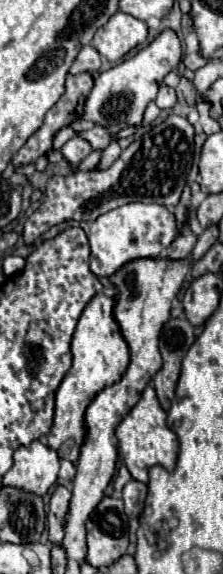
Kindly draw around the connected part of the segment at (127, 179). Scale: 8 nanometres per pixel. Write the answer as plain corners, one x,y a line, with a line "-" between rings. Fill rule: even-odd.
169,115
163,123
151,127
151,139
149,131
143,133
143,137
135,139
123,151
123,159
117,159
109,169
77,171
75,175
69,177
51,177
41,207
25,221
23,241
25,245
33,245
47,229
59,223
95,221
101,213
107,213
115,207
133,201
153,203
153,185
155,185
155,203
173,209
179,203
181,191
187,181
185,173
189,175
191,163
193,163
193,127
185,117

